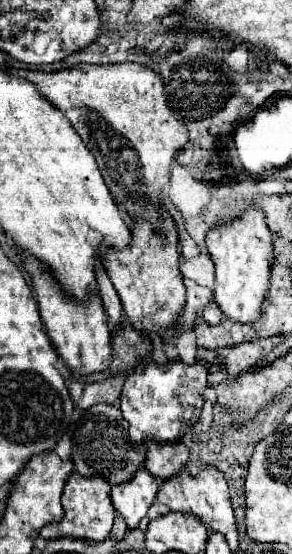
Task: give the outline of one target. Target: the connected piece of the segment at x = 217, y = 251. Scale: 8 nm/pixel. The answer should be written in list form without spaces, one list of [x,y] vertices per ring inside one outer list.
[[[250,206],[240,218],[226,222],[226,226],[220,224],[210,228],[206,234],[206,246],[216,266],[214,300],[222,314],[238,322],[258,320],[258,314],[262,312],[262,300],[266,300],[272,258],[272,232],[266,226],[264,212],[256,206]]]

